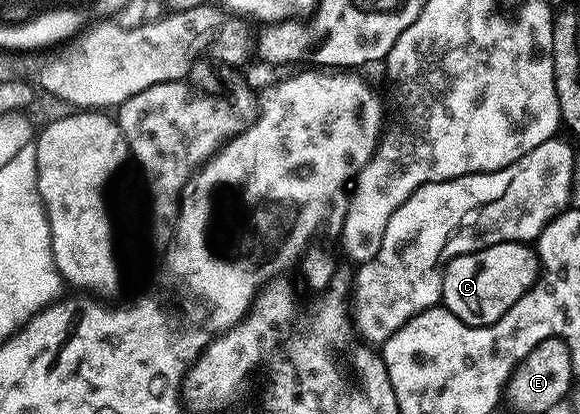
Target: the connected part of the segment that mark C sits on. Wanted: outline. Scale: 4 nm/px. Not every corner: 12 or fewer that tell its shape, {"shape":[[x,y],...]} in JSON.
{"shape":[[527,243],[456,256],[441,305],[491,326],[538,281]]}

